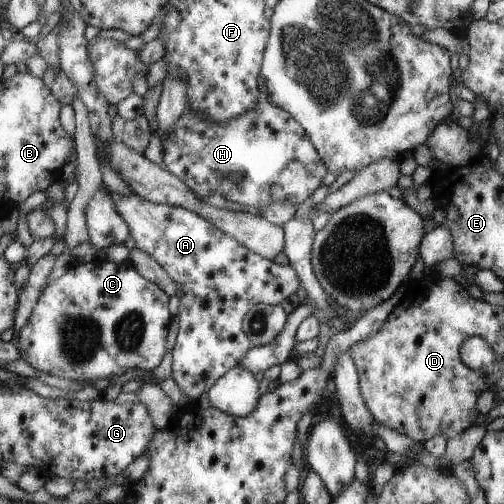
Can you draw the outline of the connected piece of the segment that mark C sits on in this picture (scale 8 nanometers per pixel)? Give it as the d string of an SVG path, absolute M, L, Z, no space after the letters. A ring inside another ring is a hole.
M99 258L87 263L74 260L65 274L52 281L38 296L26 324L19 329L15 347L37 374L49 380L51 375L52 380L58 376L79 382L111 379L133 368L147 373L165 354L165 336L171 315L167 310L167 296L157 284L141 278L129 260L121 264Z

